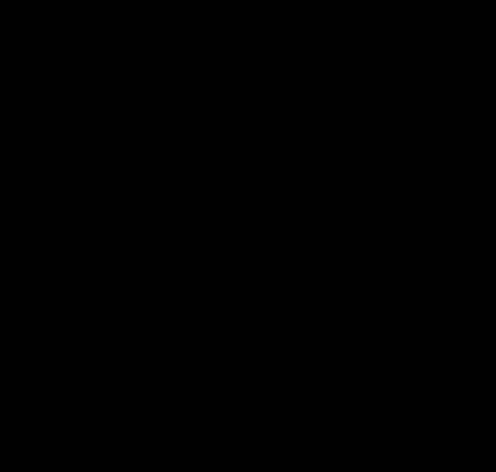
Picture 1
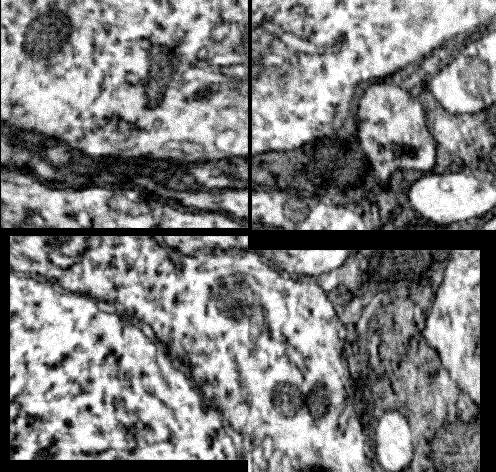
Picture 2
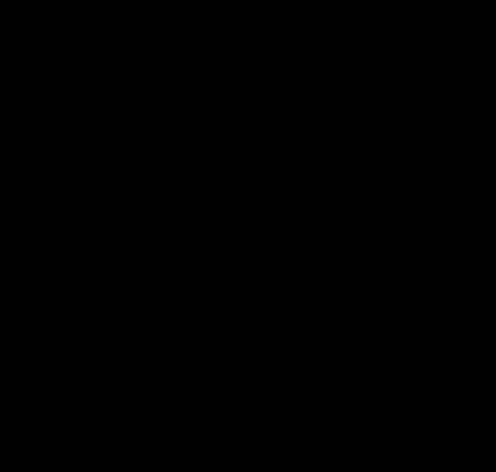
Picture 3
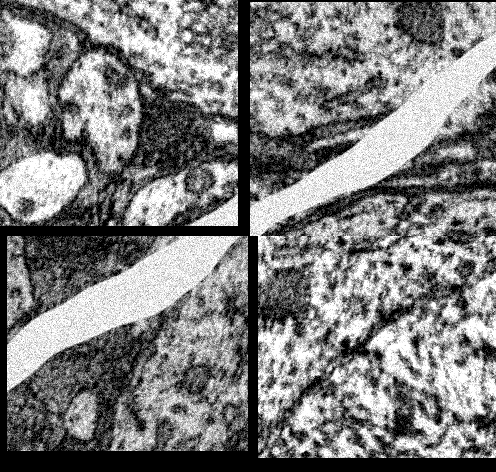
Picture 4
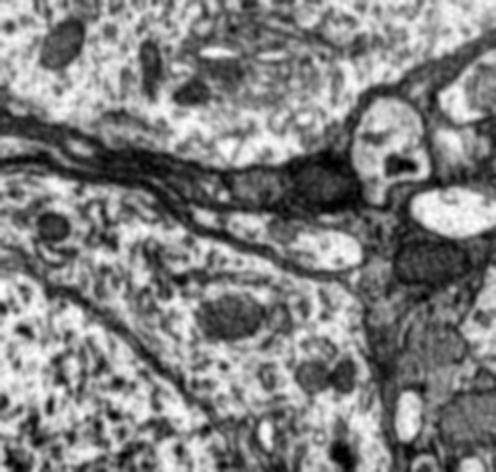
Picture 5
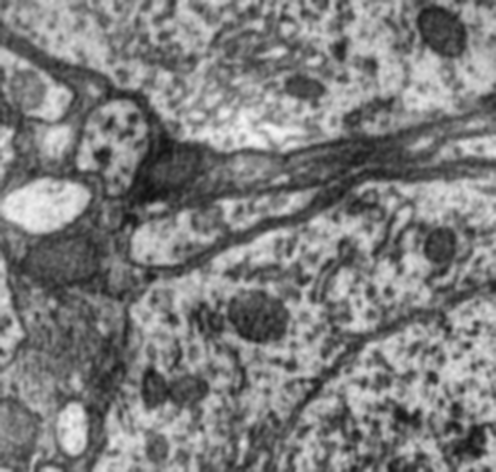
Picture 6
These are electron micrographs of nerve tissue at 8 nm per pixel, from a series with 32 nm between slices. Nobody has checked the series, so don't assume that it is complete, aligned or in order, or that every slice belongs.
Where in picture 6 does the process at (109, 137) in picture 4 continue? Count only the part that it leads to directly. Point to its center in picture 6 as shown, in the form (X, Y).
(114, 139)

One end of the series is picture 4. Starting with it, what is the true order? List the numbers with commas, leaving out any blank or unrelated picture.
4, 6, 5, 2

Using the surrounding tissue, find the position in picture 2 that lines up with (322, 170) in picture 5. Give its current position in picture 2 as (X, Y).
(333, 149)

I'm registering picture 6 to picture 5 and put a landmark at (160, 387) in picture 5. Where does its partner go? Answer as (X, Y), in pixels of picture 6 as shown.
(335, 386)

